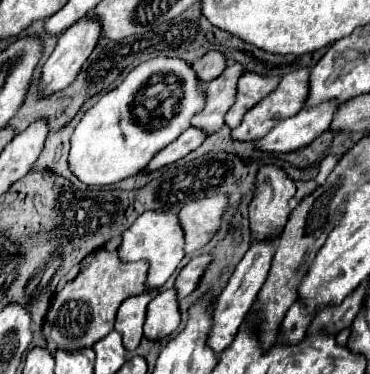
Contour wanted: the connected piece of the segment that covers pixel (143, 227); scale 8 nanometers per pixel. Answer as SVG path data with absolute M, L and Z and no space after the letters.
M145 211L135 219L135 223L123 231L121 235L121 245L117 249L121 261L139 261L147 259L149 263L149 275L147 275L147 287L157 289L161 287L173 271L179 267L183 259L183 231L179 227L177 215L175 213L155 213L155 211Z

